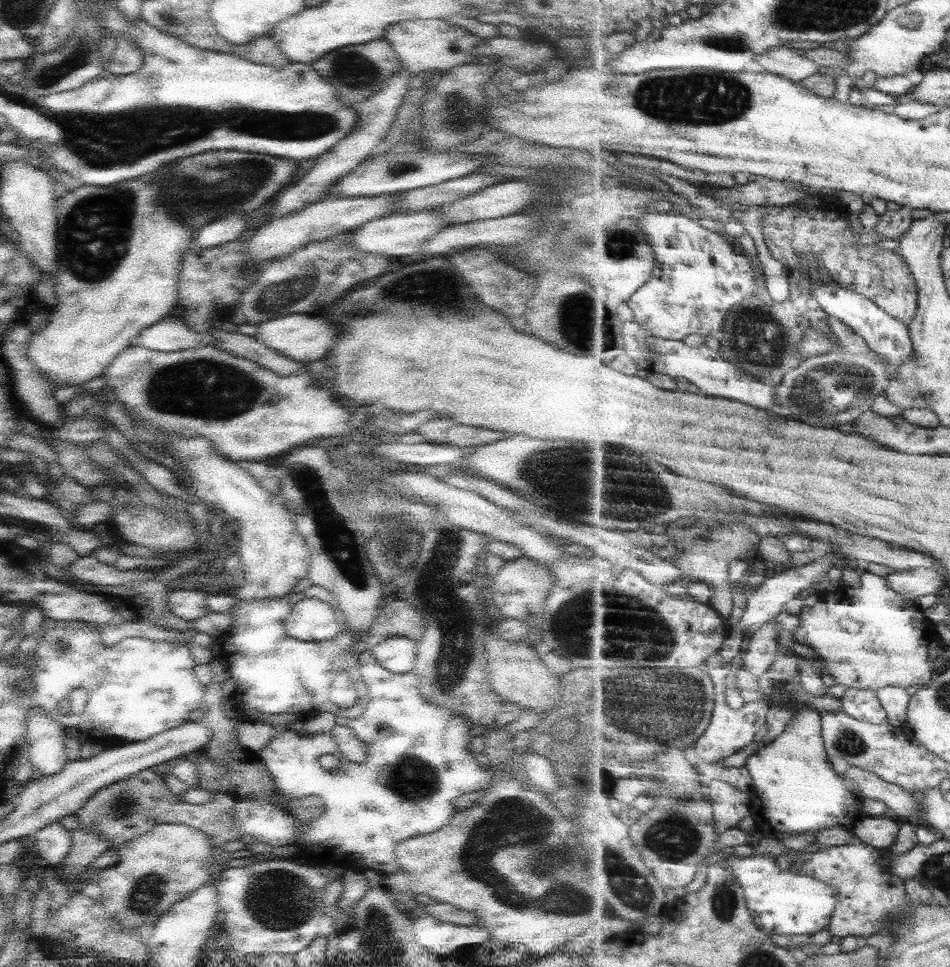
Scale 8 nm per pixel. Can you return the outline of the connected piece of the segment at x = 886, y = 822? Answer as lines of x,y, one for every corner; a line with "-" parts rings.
868,817
853,829
854,835
865,845
890,849
897,841
901,824
886,817

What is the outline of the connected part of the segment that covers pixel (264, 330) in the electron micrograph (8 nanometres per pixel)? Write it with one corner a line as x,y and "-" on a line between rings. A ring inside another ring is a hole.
290,314
263,322
261,325
257,325
257,330
254,338
261,337
265,341
265,346
268,346
271,350
287,357
291,360
295,360
301,363
311,363
312,361
320,360
325,356
325,352
331,349
331,343
335,341
335,326
325,322
325,318
321,316
309,316
309,314

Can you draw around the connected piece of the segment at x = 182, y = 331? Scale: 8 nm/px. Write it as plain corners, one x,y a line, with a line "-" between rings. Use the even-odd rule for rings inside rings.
167,316
159,320
156,324
151,324
145,328
137,338
141,348
158,352
174,352
177,350
185,350
199,347
213,347
215,340
211,338
211,334
203,332
191,331
181,320
181,316

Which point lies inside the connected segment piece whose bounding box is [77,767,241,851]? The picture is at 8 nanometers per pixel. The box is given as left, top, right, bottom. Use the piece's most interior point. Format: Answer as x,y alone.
128,808

